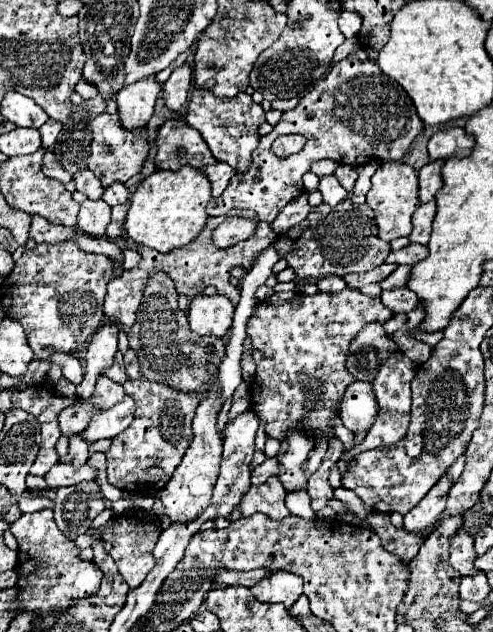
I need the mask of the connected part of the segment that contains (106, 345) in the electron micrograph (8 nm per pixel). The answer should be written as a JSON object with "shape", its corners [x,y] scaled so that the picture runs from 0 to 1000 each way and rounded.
{"shape":[[[231,511],[207,514],[195,530],[183,536],[174,555],[174,590],[170,603],[154,612],[154,625],[162,631],[178,631],[191,619],[195,600],[211,593],[211,584],[231,578],[231,562],[239,555],[239,517]]]}

